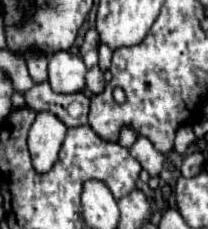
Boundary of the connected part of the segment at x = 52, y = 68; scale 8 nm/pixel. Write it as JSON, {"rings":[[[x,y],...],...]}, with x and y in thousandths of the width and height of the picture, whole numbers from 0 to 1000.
{"rings":[[[274,227],[236,253],[236,367],[274,410],[351,410],[409,384],[418,288],[341,227]]]}

